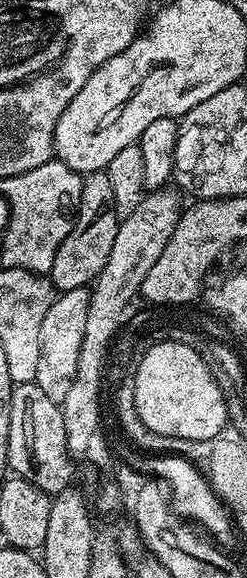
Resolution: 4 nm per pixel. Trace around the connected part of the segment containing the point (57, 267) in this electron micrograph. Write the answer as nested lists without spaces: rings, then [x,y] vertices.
[[[105,171],[89,172],[82,180],[80,209],[72,233],[64,237],[64,245],[56,249],[56,261],[48,278],[59,292],[90,287],[105,267],[112,243],[116,238],[120,216],[116,213],[116,200],[112,197],[112,181]]]

